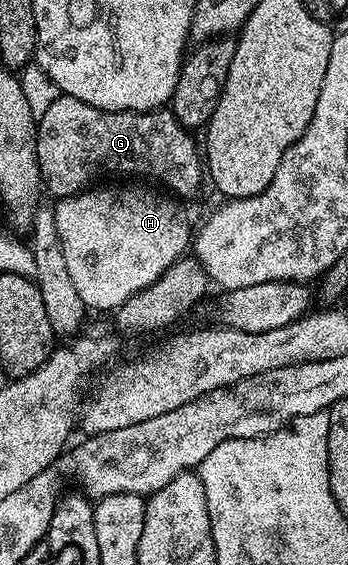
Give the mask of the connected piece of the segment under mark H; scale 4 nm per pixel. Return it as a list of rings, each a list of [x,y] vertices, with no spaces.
[[[92,186],[75,196],[62,197],[54,205],[54,211],[57,237],[65,254],[66,269],[69,270],[74,289],[81,296],[81,302],[87,310],[100,308],[110,313],[122,306],[130,296],[161,278],[167,267],[188,251],[193,240],[193,227],[179,205],[182,203],[162,191],[154,192],[151,188],[99,187]]]

